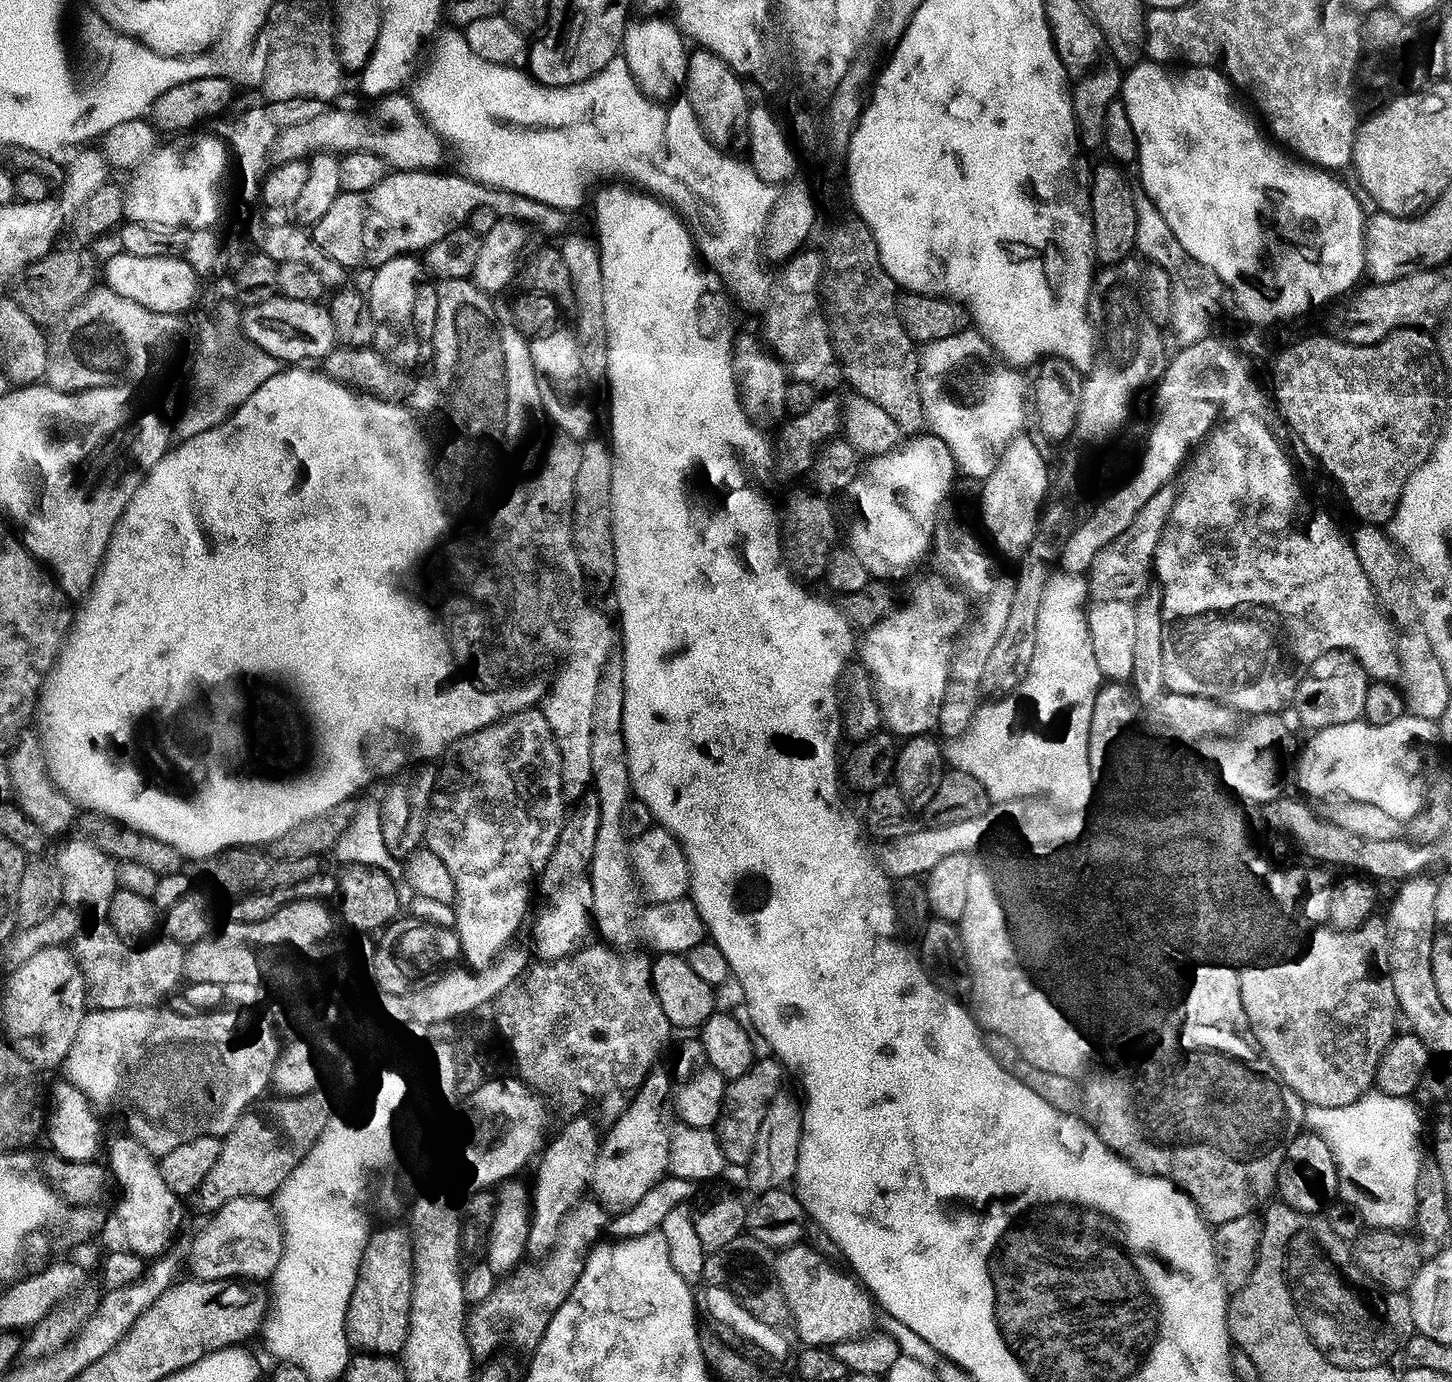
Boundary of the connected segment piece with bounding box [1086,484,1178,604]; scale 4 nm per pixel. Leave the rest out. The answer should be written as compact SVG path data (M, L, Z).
M1169 484L1158 490L1156 495L1136 514L1134 522L1122 534L1103 546L1089 562L1086 574L1089 585L1096 587L1097 584L1100 588L1108 588L1107 595L1114 602L1134 604L1143 599L1149 591L1148 584L1152 582L1158 542L1161 541L1169 516L1173 512L1173 506L1176 505L1178 492L1173 488L1174 486Z

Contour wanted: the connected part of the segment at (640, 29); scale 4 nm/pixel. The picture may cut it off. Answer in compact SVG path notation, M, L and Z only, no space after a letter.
M660 16L637 19L629 19L624 26L620 55L628 65L637 88L652 98L671 97L676 86L685 81L685 68L690 55L686 50L687 43L671 19L662 20Z

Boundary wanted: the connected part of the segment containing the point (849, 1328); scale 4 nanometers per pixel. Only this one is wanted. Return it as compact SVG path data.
M801 1242L793 1248L777 1251L776 1264L774 1260L774 1279L780 1293L784 1295L784 1301L788 1304L788 1315L794 1325L795 1335L799 1339L801 1336L805 1340L803 1343L808 1346L835 1346L847 1340L863 1337L872 1328L872 1297L851 1275L843 1276L838 1269L831 1268L814 1249L807 1248L806 1245L807 1243Z

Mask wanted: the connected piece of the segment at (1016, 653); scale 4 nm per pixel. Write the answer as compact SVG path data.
M1032 568L1032 572L1024 576L1024 588L1020 588L1020 596L1014 596L1014 602L1010 606L1010 618L1006 618L1006 627L1002 630L994 650L990 650L990 655L986 658L986 666L982 666L978 688L988 695L985 697L1003 698L1015 692L1022 682L1029 666L1030 654L1034 650L1038 606L1045 580L1044 568Z

